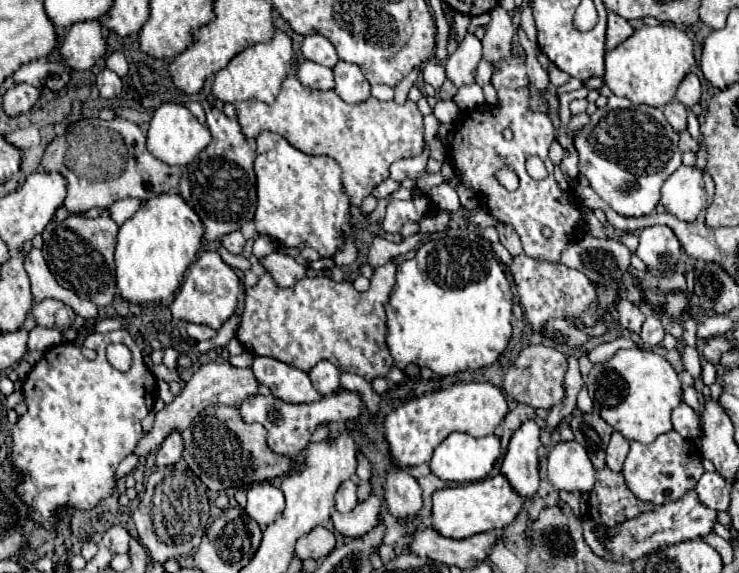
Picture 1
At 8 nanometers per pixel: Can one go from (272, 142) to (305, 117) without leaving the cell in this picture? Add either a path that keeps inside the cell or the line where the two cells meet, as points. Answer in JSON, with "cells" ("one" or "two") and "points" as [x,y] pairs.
{"cells":"two","points":[[253,142],[260,133],[271,131],[283,135],[288,140],[288,143],[292,144],[292,147],[296,147],[296,149],[308,155],[322,155]]}

